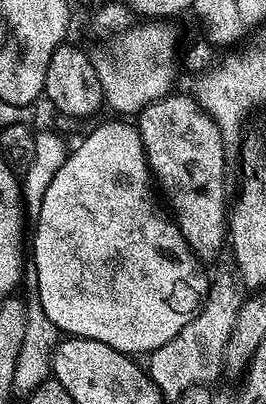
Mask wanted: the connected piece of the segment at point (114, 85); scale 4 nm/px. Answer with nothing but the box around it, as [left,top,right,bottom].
[92,22,177,114]

